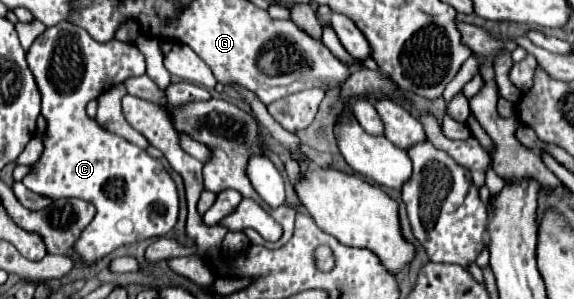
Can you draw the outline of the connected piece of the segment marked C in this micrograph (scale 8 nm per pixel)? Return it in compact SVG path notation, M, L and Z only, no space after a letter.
M62 21L58 25L46 27L42 35L38 35L28 49L28 67L32 69L38 89L42 93L42 115L46 117L46 141L44 141L44 153L40 161L34 165L34 171L24 177L24 185L38 193L46 195L50 199L58 197L80 197L96 207L96 217L92 223L80 233L80 237L74 241L74 253L78 253L78 267L94 265L102 257L110 255L114 249L122 245L130 245L142 239L150 237L164 237L178 219L178 193L172 177L164 169L164 165L158 159L152 159L144 149L128 143L126 139L112 135L104 131L100 125L96 125L94 119L86 115L86 103L90 99L96 99L106 89L124 83L130 77L138 77L146 73L146 57L142 51L130 43L130 41L94 41L86 29L72 25L70 21Z

